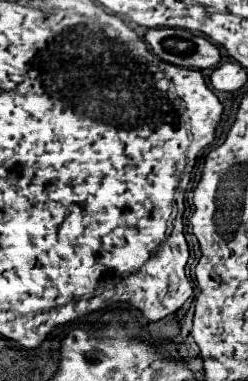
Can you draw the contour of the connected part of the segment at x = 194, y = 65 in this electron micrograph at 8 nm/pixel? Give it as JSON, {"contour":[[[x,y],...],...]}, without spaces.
{"contour":[[[150,29],[146,43],[160,61],[178,67],[202,71],[220,63],[220,51],[212,41],[184,29]]]}

